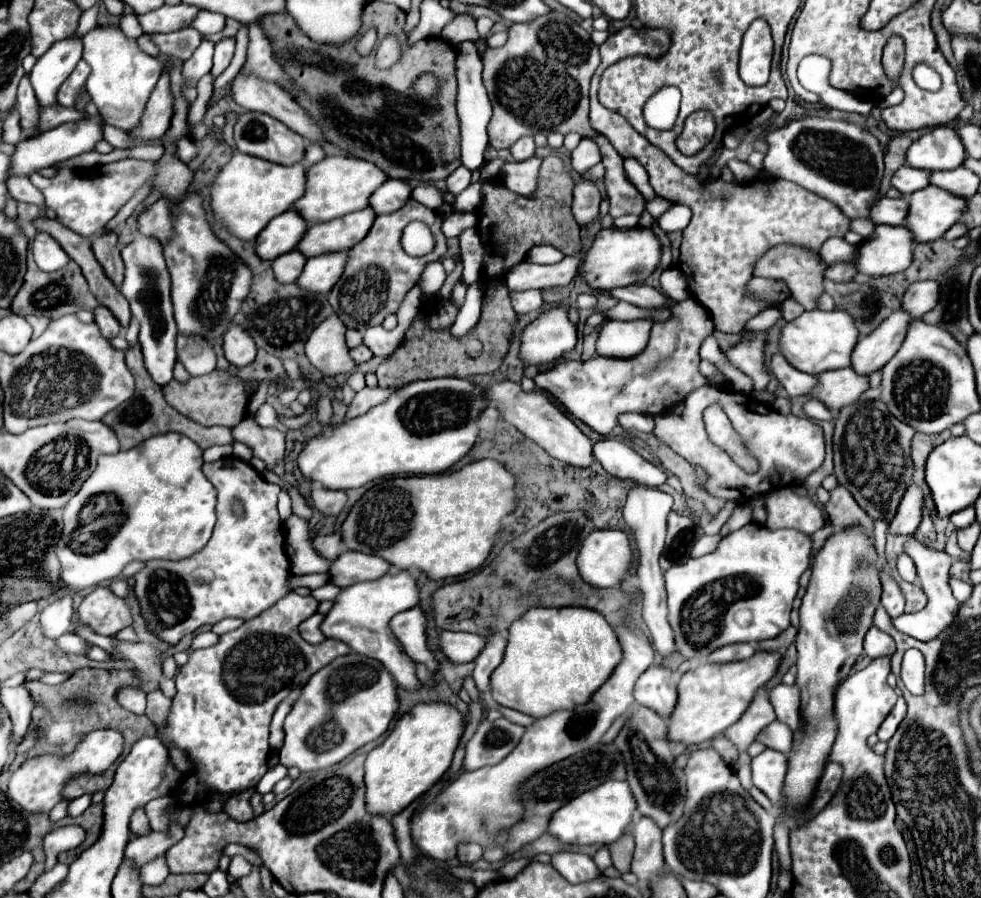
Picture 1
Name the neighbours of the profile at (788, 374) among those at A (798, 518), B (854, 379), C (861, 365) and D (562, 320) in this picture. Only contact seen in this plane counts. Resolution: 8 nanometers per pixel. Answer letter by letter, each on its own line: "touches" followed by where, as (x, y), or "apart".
A: apart
B: touches (815, 387)
C: apart
D: apart

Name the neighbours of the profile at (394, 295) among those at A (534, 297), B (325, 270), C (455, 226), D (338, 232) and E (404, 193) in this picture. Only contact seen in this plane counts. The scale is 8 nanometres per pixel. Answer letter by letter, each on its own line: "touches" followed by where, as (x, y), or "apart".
A: apart
B: touches (342, 273)
C: touches (442, 231)
D: touches (366, 234)
E: touches (396, 210)

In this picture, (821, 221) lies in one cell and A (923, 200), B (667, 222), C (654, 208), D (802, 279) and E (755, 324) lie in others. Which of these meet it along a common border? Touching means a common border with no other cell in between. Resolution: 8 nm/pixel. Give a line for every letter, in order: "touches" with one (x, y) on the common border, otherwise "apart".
A: apart
B: touches (690, 211)
C: touches (665, 199)
D: touches (778, 246)
E: touches (755, 315)

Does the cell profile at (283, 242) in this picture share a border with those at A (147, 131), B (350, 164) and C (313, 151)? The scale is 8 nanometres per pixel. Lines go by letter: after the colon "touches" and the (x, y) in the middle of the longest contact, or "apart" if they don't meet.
A: apart
B: touches (302, 215)
C: apart

